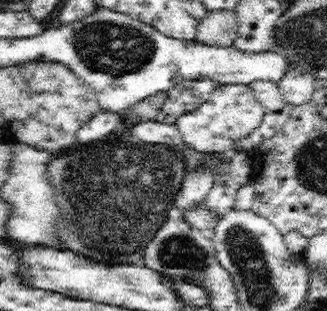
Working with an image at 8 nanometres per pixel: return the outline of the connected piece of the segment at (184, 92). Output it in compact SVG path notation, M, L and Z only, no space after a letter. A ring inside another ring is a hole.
M184 81L168 91L168 98L156 115L155 120L176 125L177 120L187 112L197 109L208 101L209 95L218 84L214 81Z

